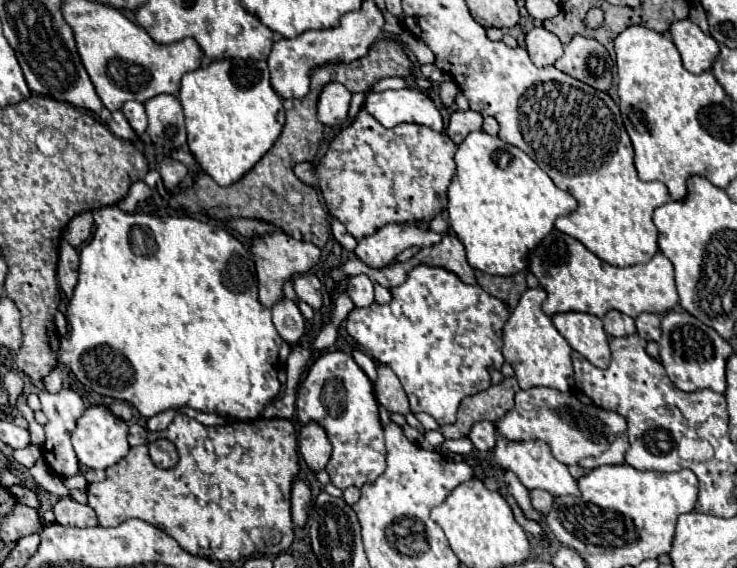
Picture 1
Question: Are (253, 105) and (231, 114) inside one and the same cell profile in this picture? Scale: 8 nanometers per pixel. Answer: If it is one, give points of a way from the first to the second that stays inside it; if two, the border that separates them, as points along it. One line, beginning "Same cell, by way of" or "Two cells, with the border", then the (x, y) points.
Same cell, by way of (243, 103)

